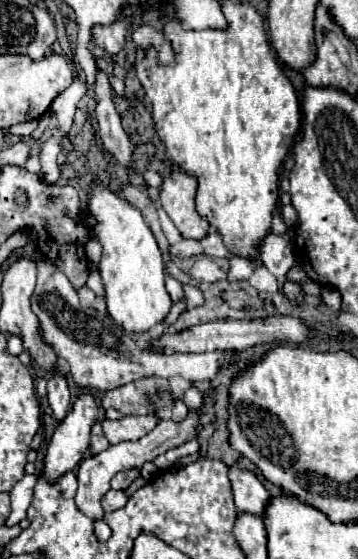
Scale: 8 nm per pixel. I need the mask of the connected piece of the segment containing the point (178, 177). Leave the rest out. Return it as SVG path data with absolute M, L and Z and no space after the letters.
M180 171L166 175L160 187L160 205L186 239L198 239L208 233L208 223L196 213L194 207L196 187L196 179Z

